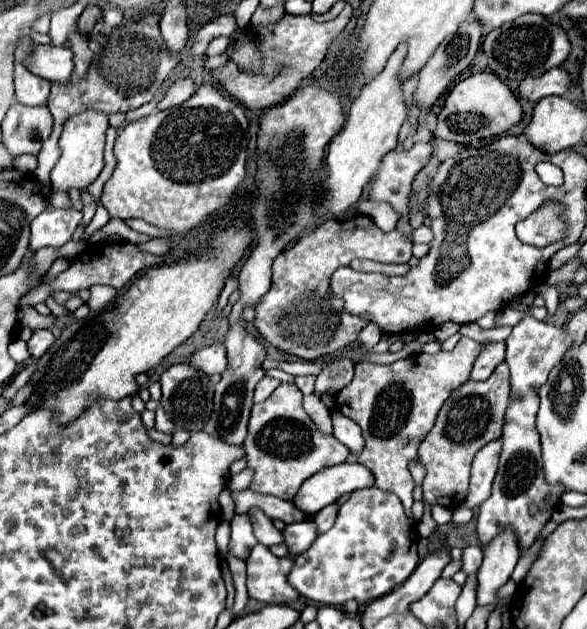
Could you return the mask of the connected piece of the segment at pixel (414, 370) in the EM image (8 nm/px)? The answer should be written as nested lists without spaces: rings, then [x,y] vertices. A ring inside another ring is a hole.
[[[462,337],[452,351],[440,351],[436,355],[418,353],[390,365],[360,361],[356,363],[352,383],[336,395],[340,413],[360,425],[366,441],[364,449],[356,455],[358,463],[372,471],[378,489],[392,491],[400,497],[410,519],[414,519],[410,513],[414,479],[408,471],[408,461],[418,457],[418,445],[432,429],[442,403],[458,385],[470,379],[470,369],[480,347],[480,343]]]

